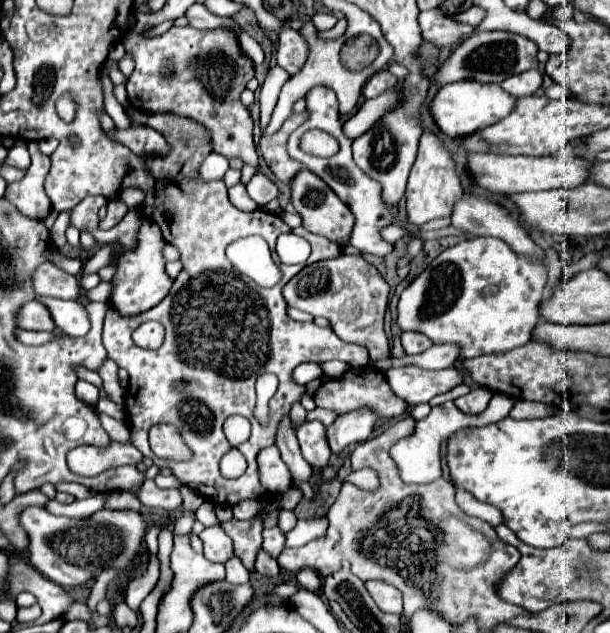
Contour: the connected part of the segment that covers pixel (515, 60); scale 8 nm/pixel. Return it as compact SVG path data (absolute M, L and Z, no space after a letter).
M492 30L492 32L476 32L466 42L462 42L450 58L442 64L442 68L432 76L440 86L458 82L458 80L476 80L476 82L502 82L508 76L526 72L530 68L538 68L536 60L536 44L528 40L526 36L504 32L504 30Z

